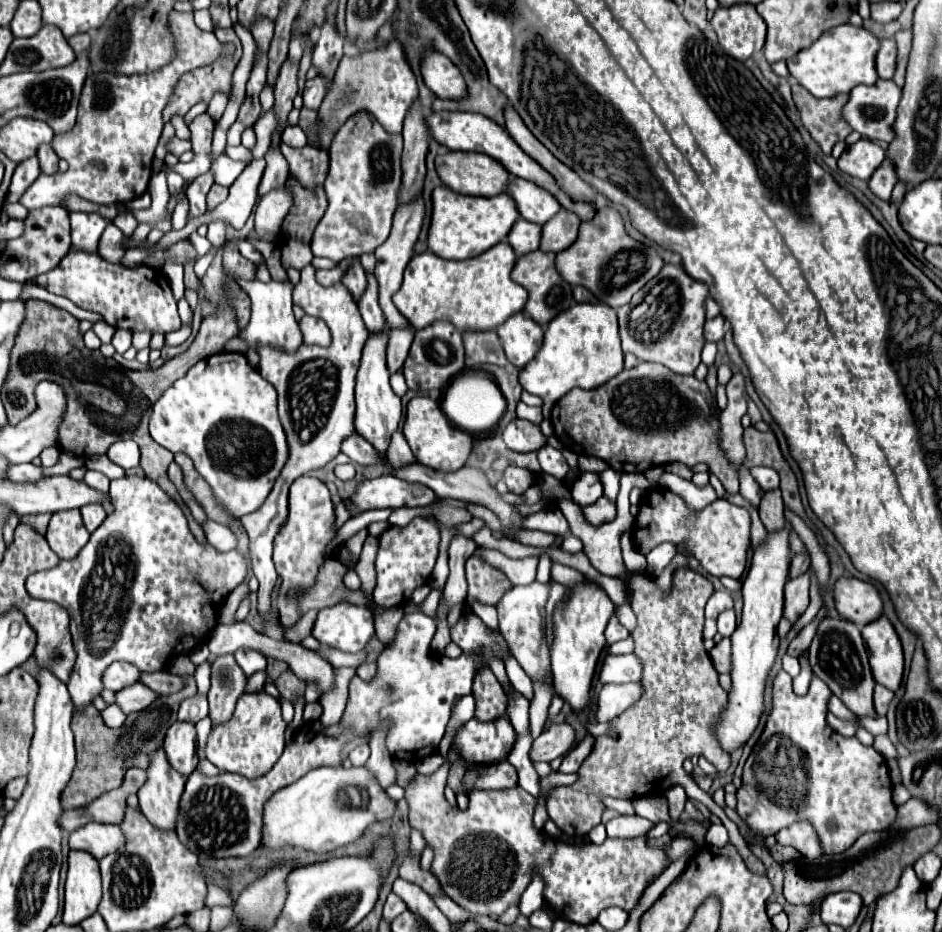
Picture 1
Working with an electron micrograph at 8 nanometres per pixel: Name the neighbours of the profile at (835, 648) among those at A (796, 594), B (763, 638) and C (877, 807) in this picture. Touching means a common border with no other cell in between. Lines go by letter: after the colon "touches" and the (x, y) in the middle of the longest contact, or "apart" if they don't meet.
A: apart
B: apart
C: touches (825, 683)

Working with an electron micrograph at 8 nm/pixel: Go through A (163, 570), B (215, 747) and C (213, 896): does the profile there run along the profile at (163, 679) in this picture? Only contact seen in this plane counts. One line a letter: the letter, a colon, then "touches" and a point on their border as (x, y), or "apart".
A: touches (155, 671)
B: apart
C: apart

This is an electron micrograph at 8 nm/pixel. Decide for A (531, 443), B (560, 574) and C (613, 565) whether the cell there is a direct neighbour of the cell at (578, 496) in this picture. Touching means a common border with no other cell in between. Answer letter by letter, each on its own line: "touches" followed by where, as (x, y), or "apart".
A: apart
B: apart
C: touches (576, 502)

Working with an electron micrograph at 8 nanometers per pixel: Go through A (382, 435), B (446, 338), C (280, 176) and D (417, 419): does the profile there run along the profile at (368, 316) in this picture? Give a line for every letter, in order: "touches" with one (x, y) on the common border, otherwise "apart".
A: touches (379, 331)
B: apart
C: apart
D: apart

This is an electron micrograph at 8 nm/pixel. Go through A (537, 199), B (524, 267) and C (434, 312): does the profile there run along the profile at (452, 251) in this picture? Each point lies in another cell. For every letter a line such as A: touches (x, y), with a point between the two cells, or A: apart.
A: touches (514, 203)
B: apart
C: touches (465, 258)

